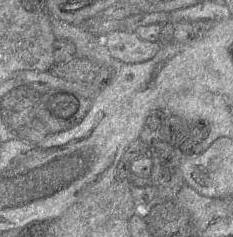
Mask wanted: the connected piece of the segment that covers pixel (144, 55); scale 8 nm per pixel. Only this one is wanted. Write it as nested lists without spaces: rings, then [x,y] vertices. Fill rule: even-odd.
[[[126,29],[113,31],[97,37],[102,39],[104,45],[107,47],[113,58],[129,64],[143,63],[151,60],[162,47],[159,42],[143,40],[135,32],[128,31]]]

